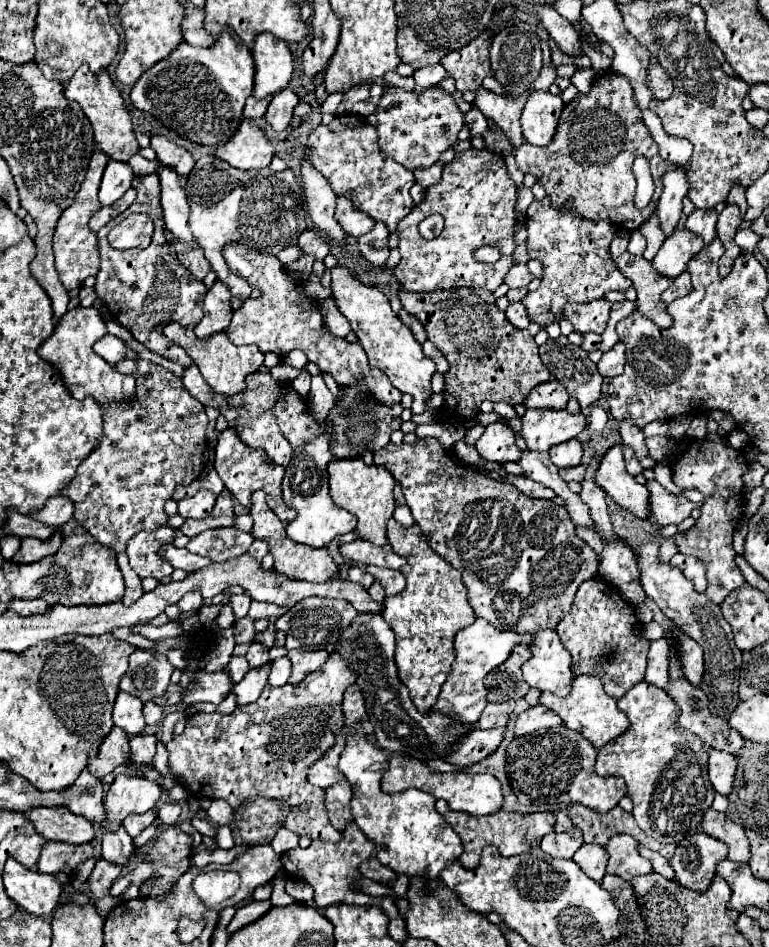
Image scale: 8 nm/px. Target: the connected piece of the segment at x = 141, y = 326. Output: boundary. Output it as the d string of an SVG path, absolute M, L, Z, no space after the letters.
M145 175L135 177L133 187L137 189L135 203L125 213L147 213L151 221L155 221L155 233L153 241L147 249L135 249L135 251L115 251L107 243L109 227L103 227L97 233L99 239L99 253L101 253L101 269L97 273L95 291L99 299L107 305L107 309L113 313L113 317L131 331L131 335L141 341L149 351L159 353L161 357L175 361L183 367L193 365L189 355L171 343L163 335L163 327L167 323L179 323L185 327L193 327L203 319L203 295L207 293L205 285L199 283L177 259L177 255L171 251L171 243L167 243L163 231L163 211L159 203L159 175Z

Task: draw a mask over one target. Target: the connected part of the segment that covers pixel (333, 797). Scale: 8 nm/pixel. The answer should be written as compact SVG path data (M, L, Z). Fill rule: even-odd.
M339 781L337 785L327 789L327 799L325 799L325 807L329 811L329 819L331 825L337 831L345 831L347 823L353 821L351 815L351 785L347 781Z

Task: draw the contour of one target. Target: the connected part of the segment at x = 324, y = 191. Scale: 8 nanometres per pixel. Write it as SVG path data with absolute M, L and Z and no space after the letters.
M303 157L301 175L303 175L303 187L305 187L309 215L315 223L315 227L323 235L327 235L333 243L343 245L345 243L345 231L339 227L339 223L335 219L335 197L337 195L331 191L327 179L311 167L307 157Z

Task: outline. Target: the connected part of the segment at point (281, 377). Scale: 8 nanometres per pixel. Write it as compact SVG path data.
M284 362L279 363L277 367L271 369L271 377L275 379L279 385L291 383L301 373L300 369L296 369Z

